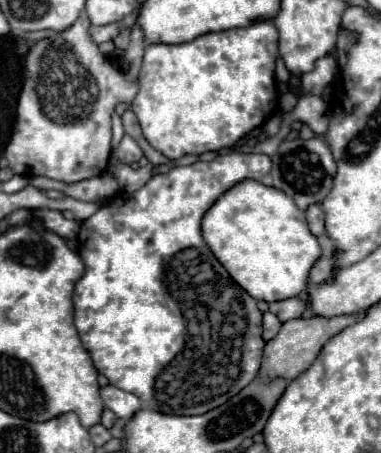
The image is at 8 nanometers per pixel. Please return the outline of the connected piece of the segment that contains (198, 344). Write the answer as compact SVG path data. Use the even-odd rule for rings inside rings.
M229 151L229 153L219 155L219 157L215 157L213 161L207 161L207 163L197 161L197 163L187 165L187 167L173 167L165 175L157 173L141 189L137 189L135 193L117 195L111 203L101 205L95 215L91 215L87 221L81 223L81 229L79 229L79 243L81 243L79 255L81 255L83 263L85 263L85 273L75 283L75 297L73 297L73 303L75 303L75 327L79 331L83 347L89 351L97 371L101 375L105 375L111 385L137 395L145 409L155 409L155 411L167 413L167 415L203 415L203 413L227 403L231 397L235 397L245 385L249 385L257 377L263 347L265 347L265 341L261 339L261 311L257 309L257 299L253 299L237 283L233 283L231 279L225 277L223 265L215 259L215 255L211 253L211 249L205 245L205 241L201 237L201 217L219 199L219 195L223 195L229 187L233 187L235 183L239 183L243 179L261 181L269 171L271 171L271 159L267 155ZM209 271L221 271L219 273L221 275L221 281L219 281L221 287L219 287L217 295L213 295L217 305L215 305L211 317L209 317L209 285L211 285L213 279L209 277Z

